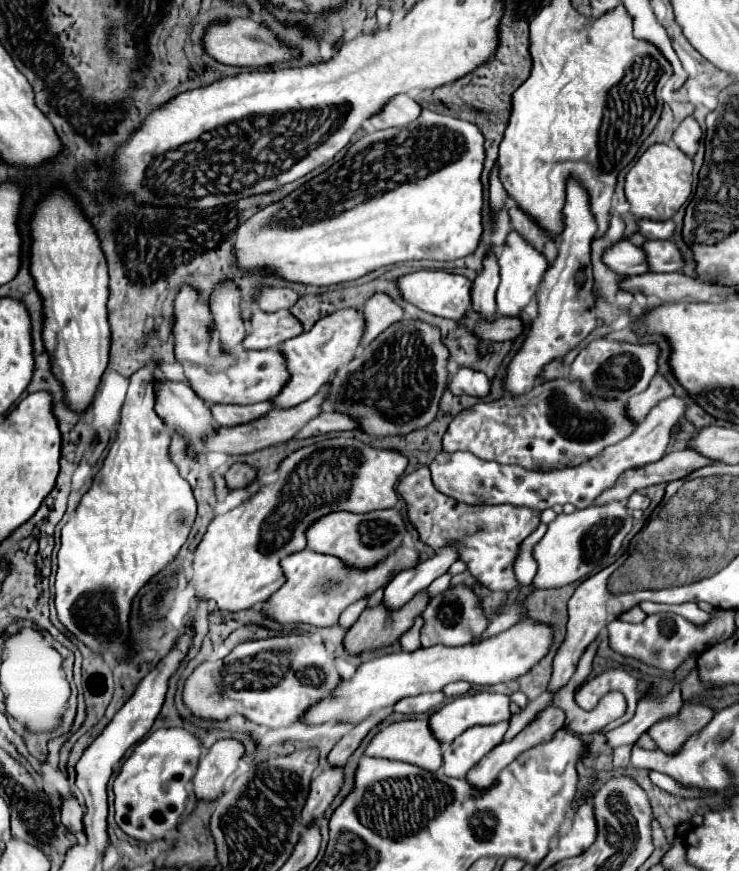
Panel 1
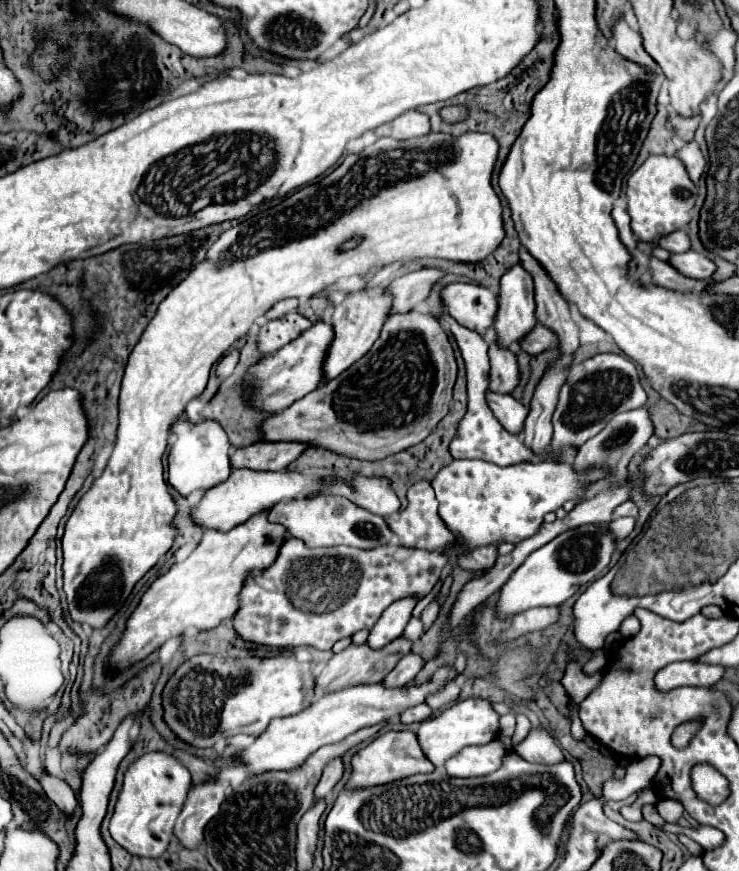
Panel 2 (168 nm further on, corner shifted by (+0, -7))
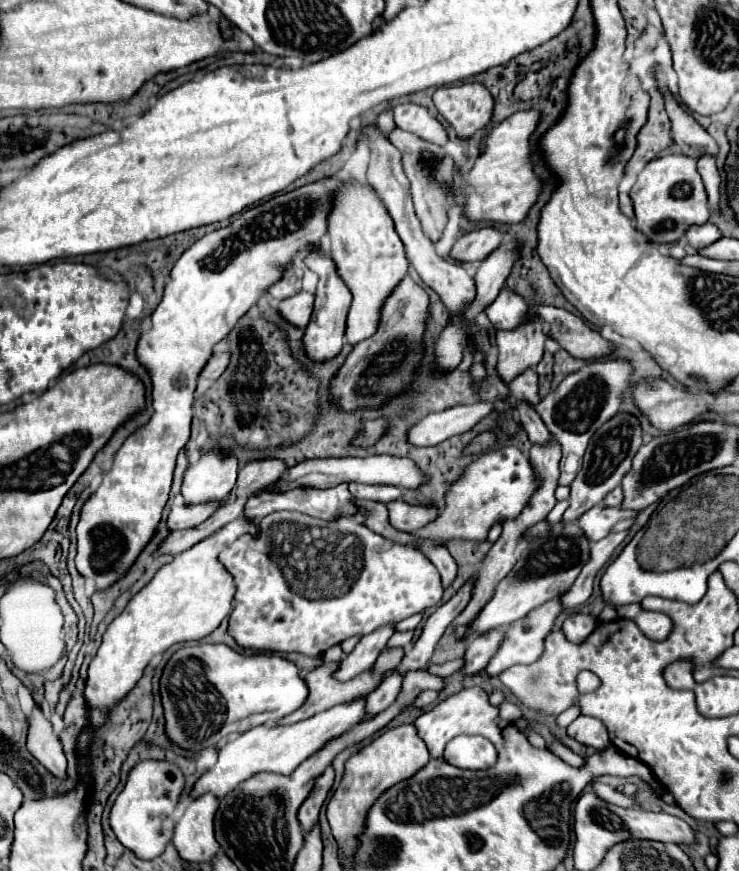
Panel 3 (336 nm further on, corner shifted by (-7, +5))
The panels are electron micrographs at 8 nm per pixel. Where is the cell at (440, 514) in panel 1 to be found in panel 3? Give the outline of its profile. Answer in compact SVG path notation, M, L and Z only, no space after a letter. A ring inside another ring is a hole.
M392 500L388 502L388 520L390 524L396 528L396 530L402 530L402 532L410 532L414 534L416 530L424 528L426 524L430 524L432 520L436 520L436 508L428 508L428 506L412 506L412 504L406 504L402 500Z

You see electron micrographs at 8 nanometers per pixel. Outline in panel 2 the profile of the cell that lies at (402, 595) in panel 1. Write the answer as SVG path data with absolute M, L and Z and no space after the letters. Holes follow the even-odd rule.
M405 596L405 600L395 600L389 608L385 608L385 614L381 614L381 620L371 628L371 634L367 638L371 648L383 648L391 640L399 638L411 618L411 612L419 600L413 600L413 596Z

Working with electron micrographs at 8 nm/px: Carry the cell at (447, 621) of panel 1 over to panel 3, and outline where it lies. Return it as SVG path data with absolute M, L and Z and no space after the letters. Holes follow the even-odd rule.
M388 674L384 678L384 682L378 684L378 688L368 694L368 698L366 698L368 716L364 716L362 722L368 722L368 720L376 718L380 712L390 708L390 704L396 702L396 696L400 694L400 688L402 688L402 678L398 674Z

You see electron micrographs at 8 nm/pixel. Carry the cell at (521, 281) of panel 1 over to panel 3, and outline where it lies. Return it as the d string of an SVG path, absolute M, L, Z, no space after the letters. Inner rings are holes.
M532 308L532 318L516 330L498 330L498 362L496 374L504 384L510 384L520 372L534 368L544 356L544 324Z

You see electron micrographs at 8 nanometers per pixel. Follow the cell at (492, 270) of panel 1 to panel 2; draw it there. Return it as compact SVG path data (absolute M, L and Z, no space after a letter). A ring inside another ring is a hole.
M493 328L489 330L485 340L489 344L489 362L491 362L489 388L495 392L509 394L519 382L515 354L507 348L501 348L501 344L497 344L497 332Z

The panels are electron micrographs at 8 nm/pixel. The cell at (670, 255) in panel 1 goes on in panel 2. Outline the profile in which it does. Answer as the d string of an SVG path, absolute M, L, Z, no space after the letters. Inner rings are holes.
M681 252L681 254L671 254L669 264L673 264L673 268L677 268L683 276L689 276L689 278L695 278L695 280L705 280L705 278L711 278L713 270L715 270L715 264L699 254L699 252Z

